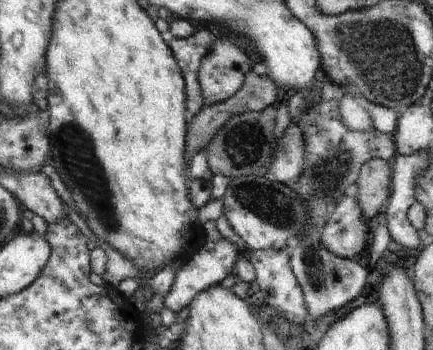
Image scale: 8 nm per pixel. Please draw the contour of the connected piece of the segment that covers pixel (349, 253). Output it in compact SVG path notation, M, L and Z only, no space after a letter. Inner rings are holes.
M345 195L337 202L333 210L327 216L320 239L326 250L332 252L334 256L356 259L356 254L362 252L364 246L366 246L366 236L370 234L370 232L368 232L370 228L371 224L362 216L360 204L358 204L358 200L356 200L355 196Z

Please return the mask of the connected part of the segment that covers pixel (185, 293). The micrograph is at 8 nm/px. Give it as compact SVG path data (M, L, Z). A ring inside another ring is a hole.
M225 237L218 242L203 240L199 249L182 266L177 267L171 291L164 297L164 306L173 312L180 312L202 290L220 284L224 278L234 274L235 264L243 255L237 246Z

